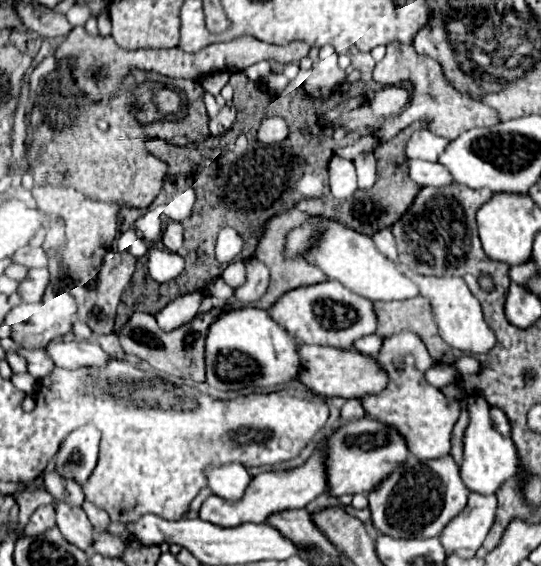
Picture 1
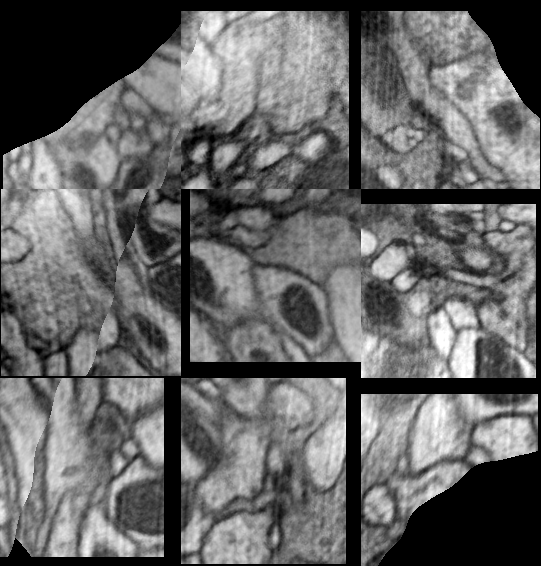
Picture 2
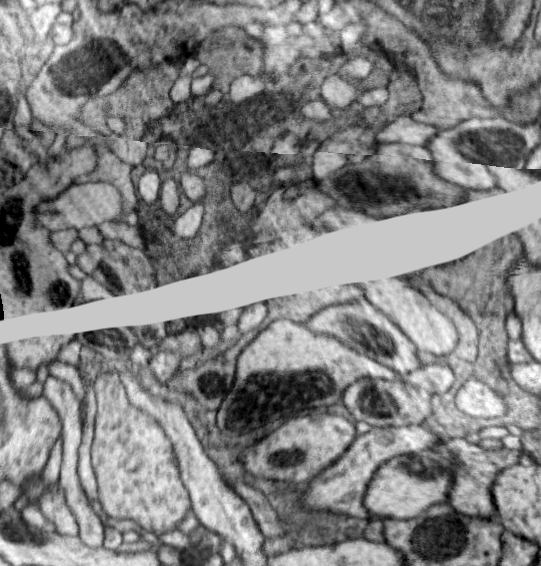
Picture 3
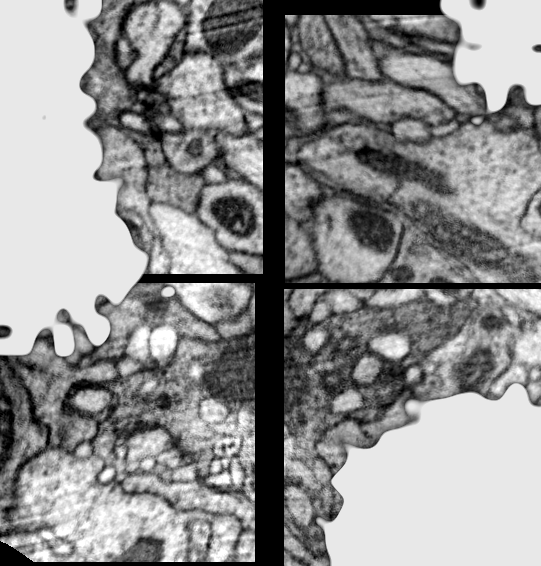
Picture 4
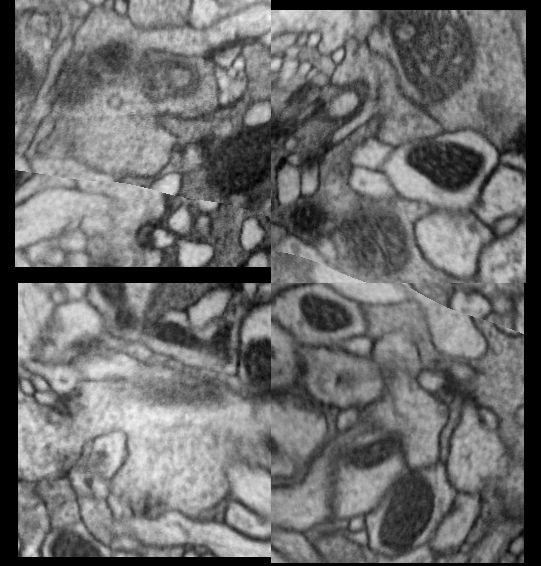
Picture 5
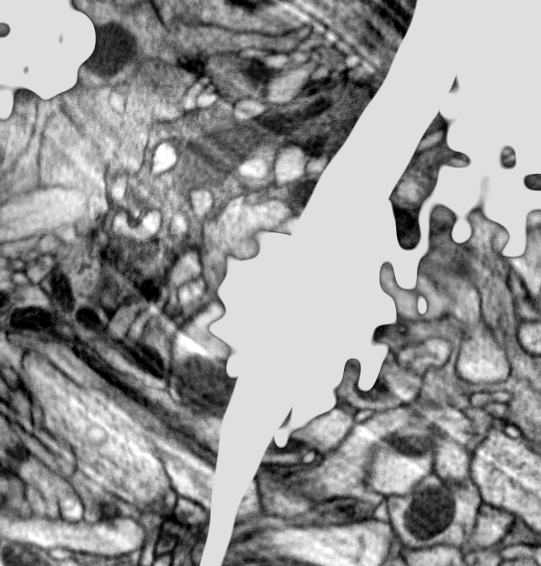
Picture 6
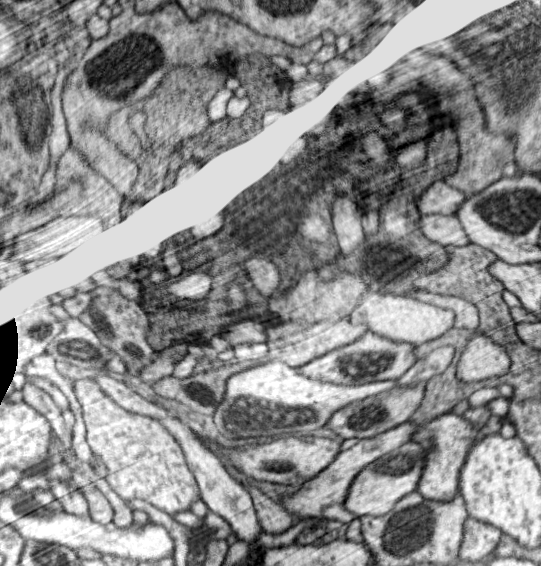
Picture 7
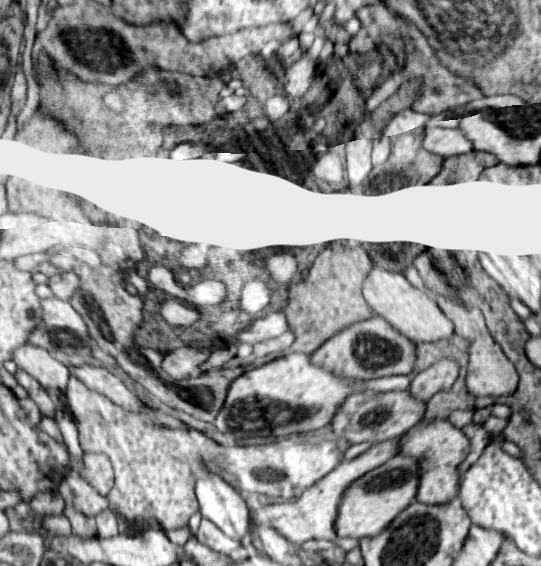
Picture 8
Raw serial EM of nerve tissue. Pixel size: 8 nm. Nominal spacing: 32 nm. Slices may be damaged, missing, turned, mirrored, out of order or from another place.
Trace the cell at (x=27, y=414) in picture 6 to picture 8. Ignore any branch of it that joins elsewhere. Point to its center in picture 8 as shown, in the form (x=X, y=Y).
(x=66, y=423)

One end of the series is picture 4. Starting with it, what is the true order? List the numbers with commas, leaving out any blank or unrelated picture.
4, 1, 5, 2, 8, 6, 7, 3

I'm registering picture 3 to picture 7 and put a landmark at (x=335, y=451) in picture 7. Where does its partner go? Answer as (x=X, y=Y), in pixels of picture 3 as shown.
(x=347, y=434)

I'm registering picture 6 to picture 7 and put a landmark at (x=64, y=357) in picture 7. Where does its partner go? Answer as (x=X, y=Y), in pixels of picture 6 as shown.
(x=17, y=328)

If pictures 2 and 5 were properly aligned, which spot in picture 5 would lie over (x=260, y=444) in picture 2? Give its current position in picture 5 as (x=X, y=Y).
(x=413, y=390)

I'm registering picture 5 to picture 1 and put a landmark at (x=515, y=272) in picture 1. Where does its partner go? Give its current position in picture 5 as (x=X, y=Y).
(x=461, y=282)

